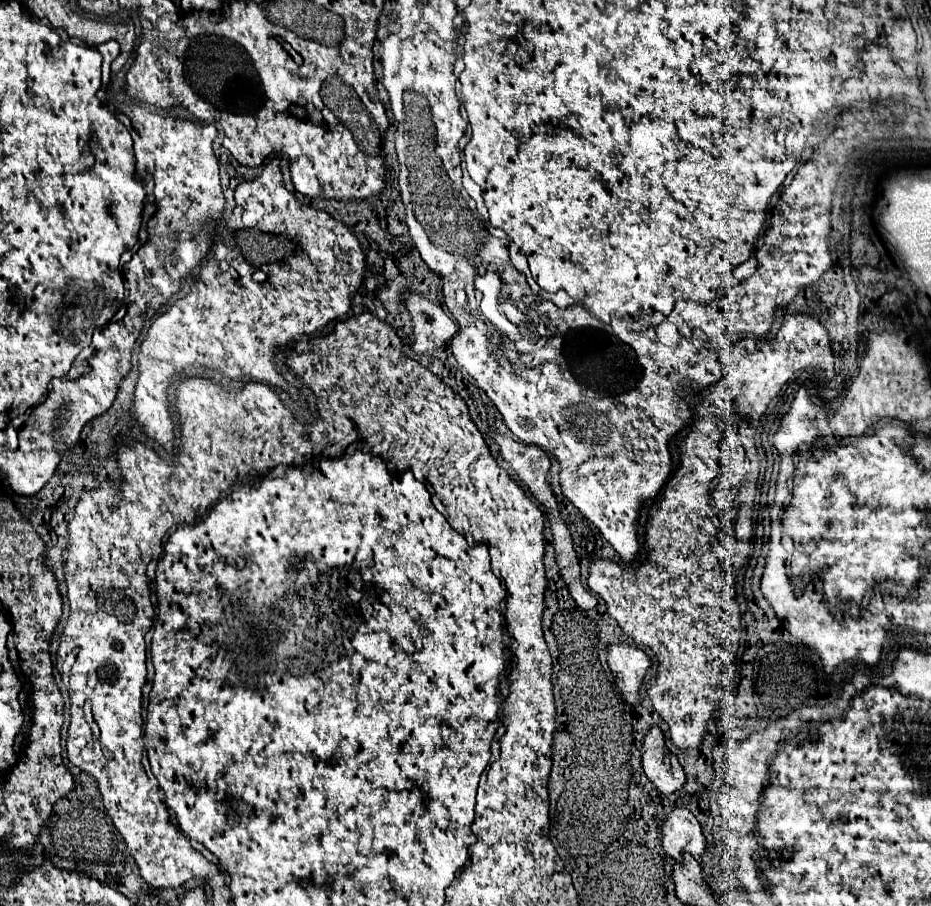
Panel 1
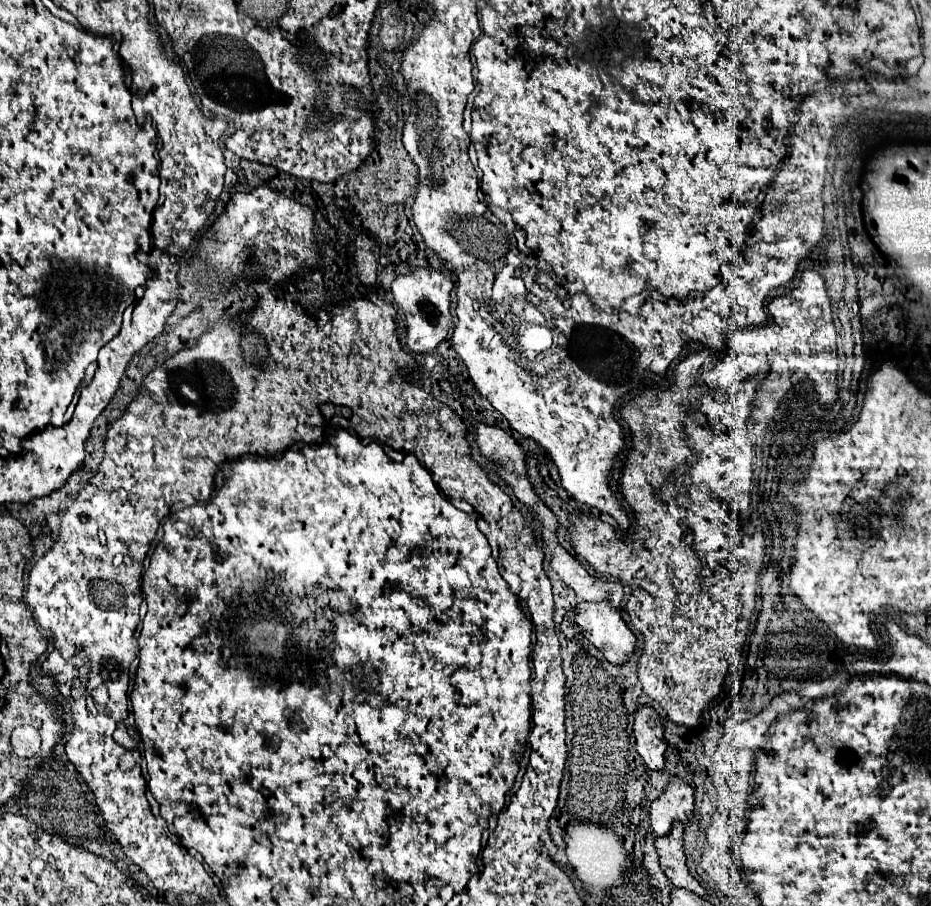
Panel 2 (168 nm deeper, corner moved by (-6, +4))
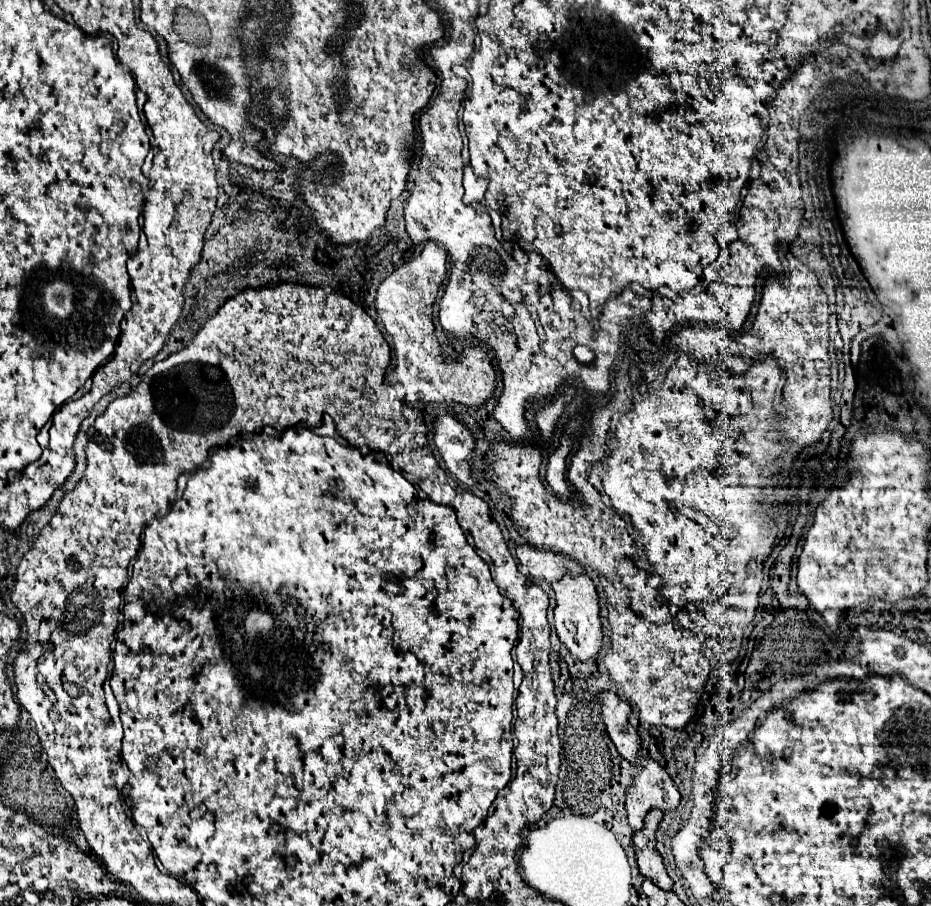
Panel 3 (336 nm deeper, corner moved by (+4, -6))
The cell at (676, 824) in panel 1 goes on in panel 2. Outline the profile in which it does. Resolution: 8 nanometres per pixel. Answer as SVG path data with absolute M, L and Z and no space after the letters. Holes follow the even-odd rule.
M672 776L664 792L650 806L650 826L656 836L670 832L670 822L678 818L686 822L692 818L694 810L694 790L680 778Z

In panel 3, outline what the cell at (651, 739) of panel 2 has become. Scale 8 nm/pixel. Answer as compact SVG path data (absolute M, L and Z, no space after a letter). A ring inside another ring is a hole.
M602 692L598 698L602 702L602 720L608 728L612 742L616 744L616 750L630 764L636 764L640 746L642 746L642 738L638 730L628 722L628 716L632 712L630 704L620 700L612 692Z

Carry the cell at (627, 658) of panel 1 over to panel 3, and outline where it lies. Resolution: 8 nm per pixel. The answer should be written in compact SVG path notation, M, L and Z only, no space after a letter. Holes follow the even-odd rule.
M564 576L564 580L552 584L556 592L556 608L554 608L554 628L560 642L572 652L574 658L586 662L596 658L600 648L604 646L604 632L600 622L600 606L598 606L598 592L588 576L572 578Z

